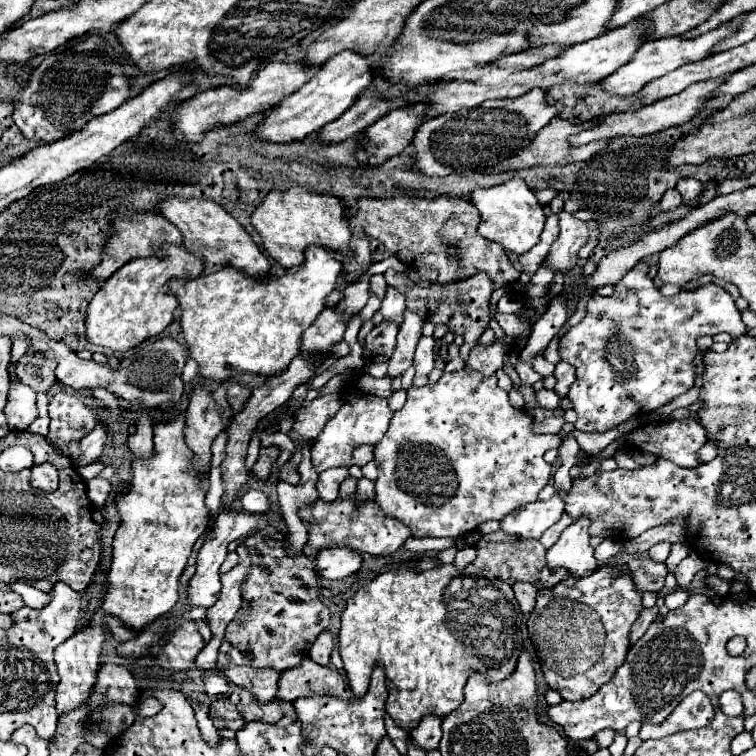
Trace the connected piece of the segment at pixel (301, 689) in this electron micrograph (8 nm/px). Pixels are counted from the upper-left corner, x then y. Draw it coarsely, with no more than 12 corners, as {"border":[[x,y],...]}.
{"border":[[313,660],[281,672],[277,700],[351,700],[345,678]]}

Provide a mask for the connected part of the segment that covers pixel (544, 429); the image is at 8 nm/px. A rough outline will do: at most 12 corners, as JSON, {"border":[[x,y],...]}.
{"border":[[547,416],[533,422],[535,434],[559,434],[563,428],[561,416]]}

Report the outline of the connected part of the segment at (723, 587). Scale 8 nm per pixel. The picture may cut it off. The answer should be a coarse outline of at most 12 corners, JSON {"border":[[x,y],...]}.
{"border":[[708,575],[706,584],[719,596],[729,593],[731,583]]}

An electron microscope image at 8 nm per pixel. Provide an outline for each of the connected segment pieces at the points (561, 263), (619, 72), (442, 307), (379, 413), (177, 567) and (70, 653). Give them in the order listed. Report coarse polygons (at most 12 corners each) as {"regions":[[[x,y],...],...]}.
{"regions":[[[559,214],[559,238],[543,260],[553,272],[569,272],[589,238],[587,224]],[[743,16],[683,40],[669,36],[639,46],[603,78],[613,96],[633,96],[655,78],[699,62]],[[389,269],[387,286],[423,320],[461,334],[461,358],[489,326],[489,276],[413,284]],[[349,392],[311,448],[313,470],[353,466],[393,412],[385,398]],[[185,416],[133,460],[103,610],[141,632],[179,600],[209,480]],[[85,626],[55,650],[57,714],[93,690],[101,626]]]}

